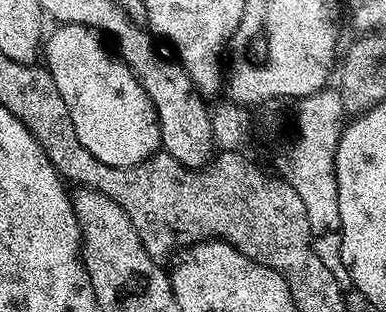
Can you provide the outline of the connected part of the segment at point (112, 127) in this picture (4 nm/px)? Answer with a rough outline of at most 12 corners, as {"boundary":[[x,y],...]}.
{"boundary":[[87,25],[45,38],[78,142],[128,167],[160,149],[136,75]]}

